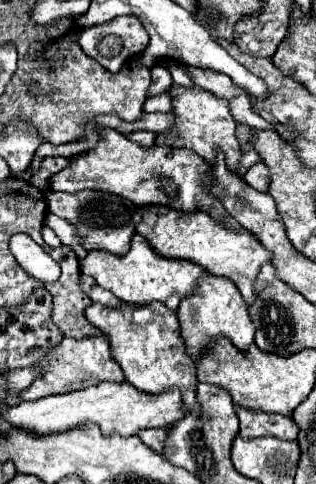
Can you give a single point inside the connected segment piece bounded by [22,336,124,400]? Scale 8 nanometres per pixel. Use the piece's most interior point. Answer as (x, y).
(76, 364)

